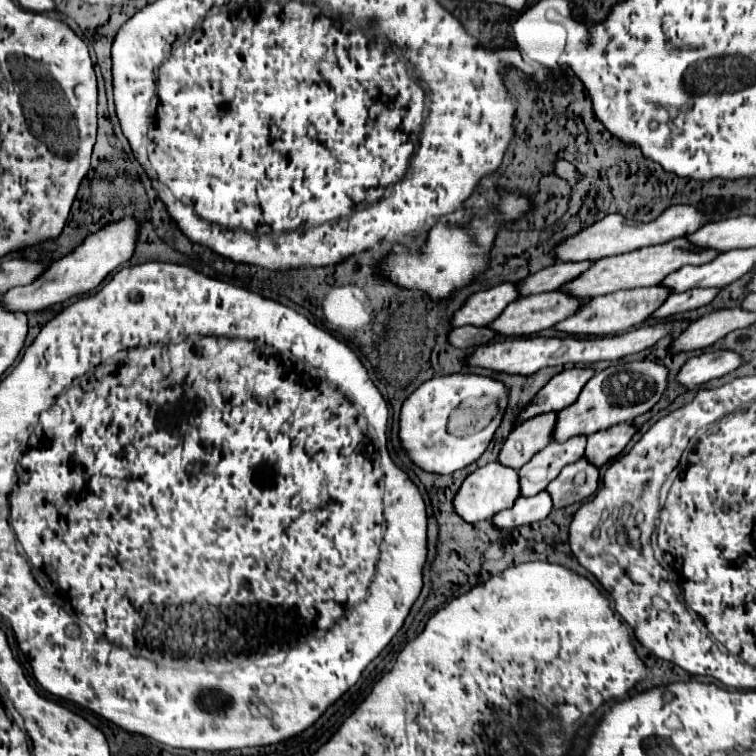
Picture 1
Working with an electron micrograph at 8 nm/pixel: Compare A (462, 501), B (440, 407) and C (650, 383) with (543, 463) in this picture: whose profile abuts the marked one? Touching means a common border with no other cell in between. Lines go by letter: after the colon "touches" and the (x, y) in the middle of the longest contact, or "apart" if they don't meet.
A: touches (518, 483)
B: apart
C: touches (569, 439)

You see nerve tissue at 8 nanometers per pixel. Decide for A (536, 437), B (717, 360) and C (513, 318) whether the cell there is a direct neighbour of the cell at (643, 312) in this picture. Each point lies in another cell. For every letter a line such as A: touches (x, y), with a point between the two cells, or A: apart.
A: apart
B: apart
C: touches (569, 315)

